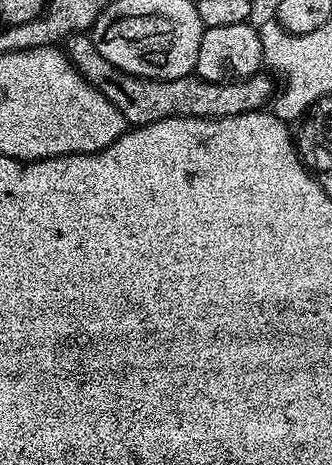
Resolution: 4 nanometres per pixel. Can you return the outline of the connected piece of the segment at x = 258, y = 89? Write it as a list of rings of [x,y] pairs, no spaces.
[[[86,34],[70,36],[66,39],[64,51],[74,69],[81,76],[85,76],[93,88],[100,90],[100,94],[104,94],[104,98],[112,102],[116,110],[120,110],[120,114],[124,114],[126,123],[130,126],[160,122],[164,118],[173,116],[219,120],[236,114],[261,112],[276,95],[276,80],[270,74],[249,76],[244,80],[230,80],[227,84],[208,82],[197,74],[171,80],[149,80],[133,76],[112,66],[112,62],[108,62],[95,50],[93,39]]]

